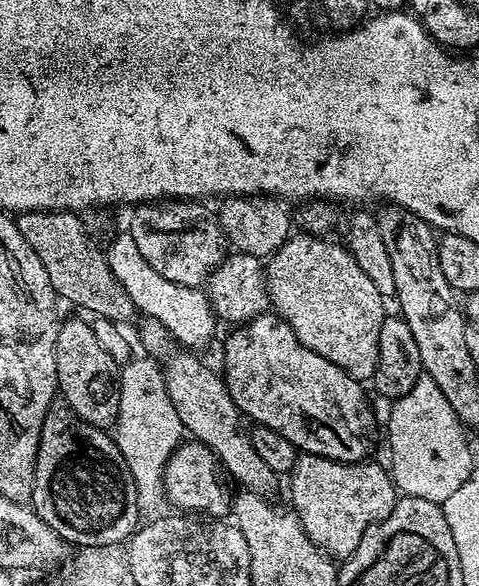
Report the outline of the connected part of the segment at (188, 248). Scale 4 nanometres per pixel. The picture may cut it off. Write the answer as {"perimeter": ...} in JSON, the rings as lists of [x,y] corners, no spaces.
{"perimeter":[[[170,199],[168,202],[150,202],[142,204],[136,209],[133,221],[127,224],[127,230],[131,238],[135,238],[135,246],[139,246],[139,254],[167,282],[175,282],[179,286],[188,288],[201,288],[208,281],[210,272],[225,259],[227,255],[227,241],[218,217],[213,216],[204,208],[204,203],[190,202],[187,200]]]}

